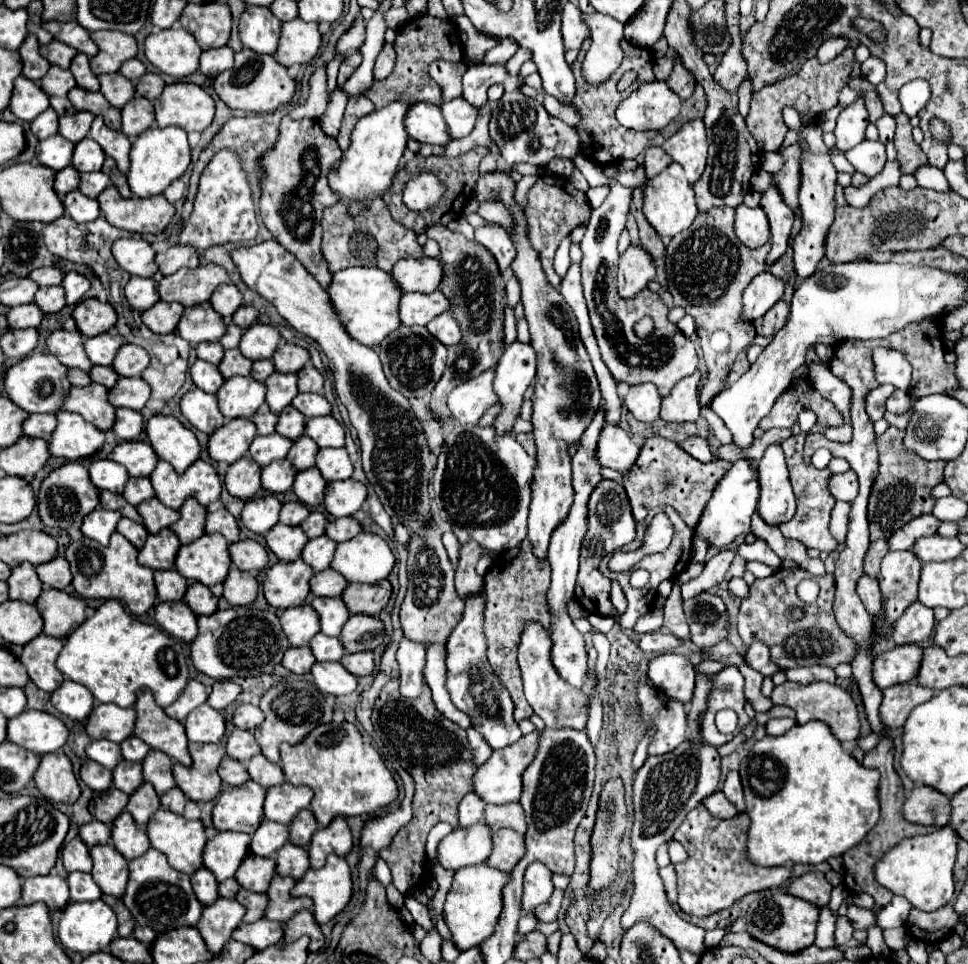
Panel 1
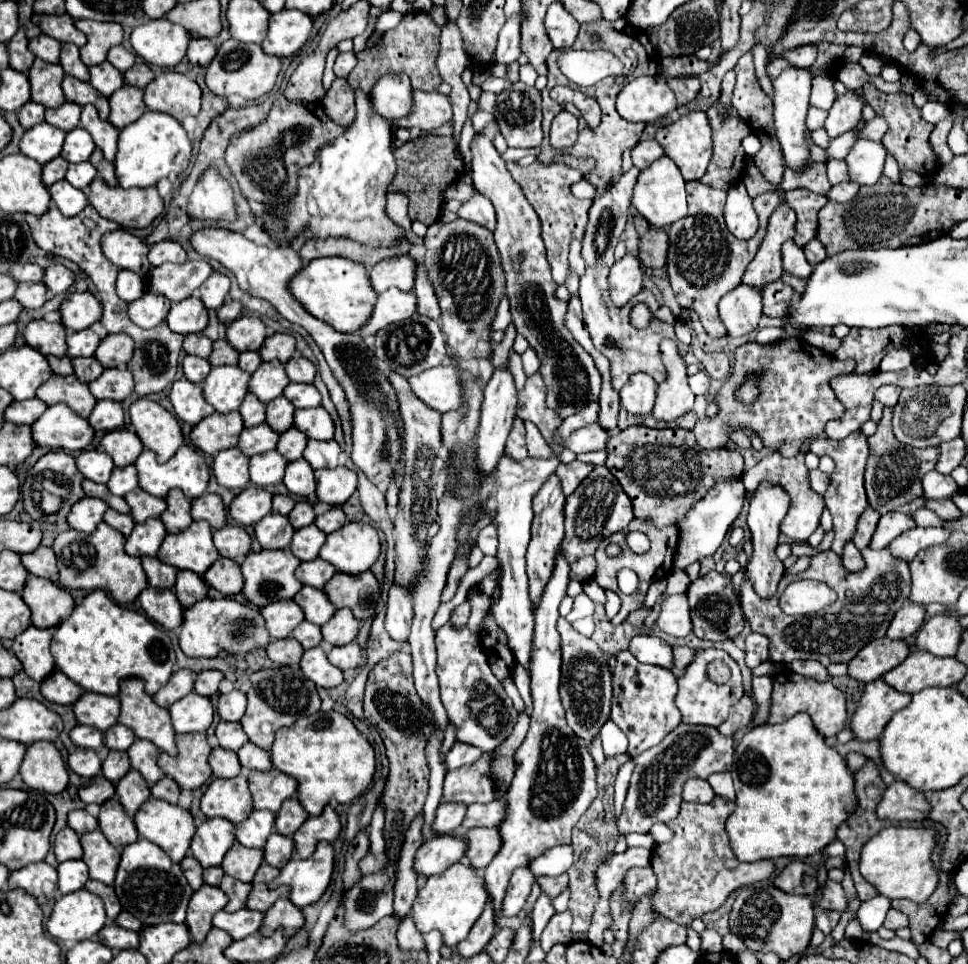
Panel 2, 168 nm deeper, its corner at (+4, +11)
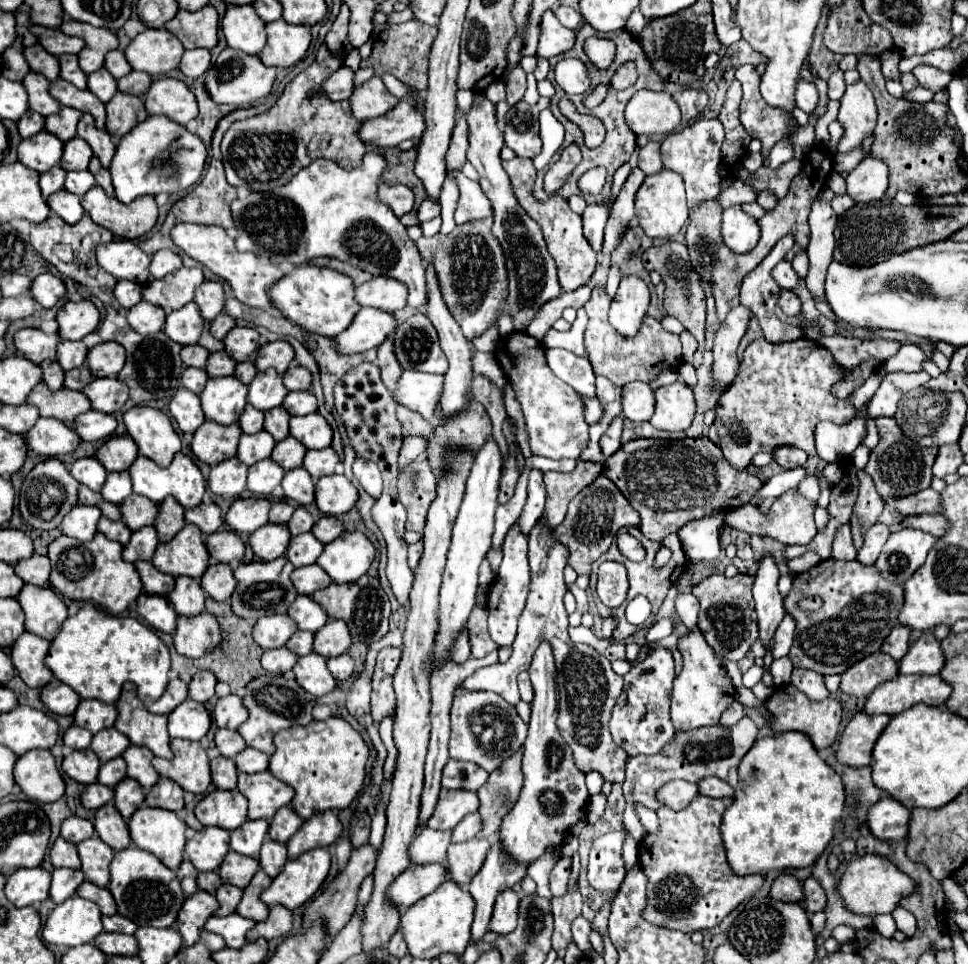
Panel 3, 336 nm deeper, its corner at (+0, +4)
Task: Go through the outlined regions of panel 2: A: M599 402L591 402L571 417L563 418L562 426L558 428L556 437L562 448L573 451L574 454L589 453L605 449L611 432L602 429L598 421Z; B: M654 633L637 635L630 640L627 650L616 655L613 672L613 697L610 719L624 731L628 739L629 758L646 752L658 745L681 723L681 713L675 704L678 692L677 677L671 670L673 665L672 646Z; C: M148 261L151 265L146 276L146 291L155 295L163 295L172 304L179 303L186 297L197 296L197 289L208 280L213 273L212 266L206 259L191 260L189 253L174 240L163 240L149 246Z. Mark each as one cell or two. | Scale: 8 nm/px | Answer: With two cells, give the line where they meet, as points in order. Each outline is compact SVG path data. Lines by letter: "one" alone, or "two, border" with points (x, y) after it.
A: two, border (596, 422), (576, 428), (566, 437), (560, 438)
B: two, border (626, 650), (641, 662), (658, 664), (670, 669)
C: two, border (188, 259), (180, 263), (167, 261), (151, 268)

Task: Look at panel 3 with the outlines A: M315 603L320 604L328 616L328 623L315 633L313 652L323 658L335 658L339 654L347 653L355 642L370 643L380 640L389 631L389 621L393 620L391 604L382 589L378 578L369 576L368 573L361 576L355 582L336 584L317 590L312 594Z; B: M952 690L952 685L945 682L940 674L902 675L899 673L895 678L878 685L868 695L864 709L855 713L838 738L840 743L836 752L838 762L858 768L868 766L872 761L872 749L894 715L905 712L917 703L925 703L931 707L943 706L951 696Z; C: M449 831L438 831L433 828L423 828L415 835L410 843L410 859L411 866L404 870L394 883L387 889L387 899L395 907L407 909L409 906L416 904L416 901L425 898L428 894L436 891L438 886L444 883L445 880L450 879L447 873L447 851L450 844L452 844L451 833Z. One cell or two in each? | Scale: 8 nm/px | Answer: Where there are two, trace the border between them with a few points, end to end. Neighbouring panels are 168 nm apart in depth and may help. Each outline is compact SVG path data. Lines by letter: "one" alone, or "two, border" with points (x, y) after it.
A: two, border (329, 619), (340, 618), (349, 630), (353, 642)
B: two, border (862, 709), (870, 714), (886, 713), (893, 716)
C: two, border (411, 863), (429, 862), (446, 863)

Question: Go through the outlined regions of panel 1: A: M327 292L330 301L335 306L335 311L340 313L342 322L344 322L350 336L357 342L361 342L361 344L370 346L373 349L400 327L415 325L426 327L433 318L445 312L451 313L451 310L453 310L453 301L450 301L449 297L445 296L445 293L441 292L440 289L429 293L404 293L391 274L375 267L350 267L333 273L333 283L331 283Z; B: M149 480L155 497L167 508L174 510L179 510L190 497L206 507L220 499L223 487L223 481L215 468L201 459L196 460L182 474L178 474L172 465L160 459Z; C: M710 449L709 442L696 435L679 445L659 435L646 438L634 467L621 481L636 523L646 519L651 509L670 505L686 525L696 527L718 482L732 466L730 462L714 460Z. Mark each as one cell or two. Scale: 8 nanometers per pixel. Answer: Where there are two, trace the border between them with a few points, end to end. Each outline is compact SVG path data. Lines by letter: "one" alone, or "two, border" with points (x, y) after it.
A: two, border (404, 293), (400, 298), (398, 310), (399, 320), (403, 325)
B: one
C: two, border (679, 444), (694, 458), (702, 462), (713, 460)

